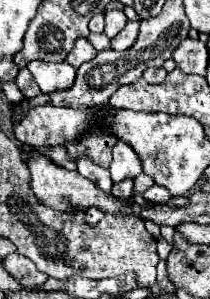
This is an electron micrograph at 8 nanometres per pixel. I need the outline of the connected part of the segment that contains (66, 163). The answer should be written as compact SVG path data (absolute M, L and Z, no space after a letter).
M55 148L55 150L39 150L41 154L47 154L53 162L57 162L59 166L67 168L67 170L75 170L75 162L71 162L67 156L65 156L65 148Z

